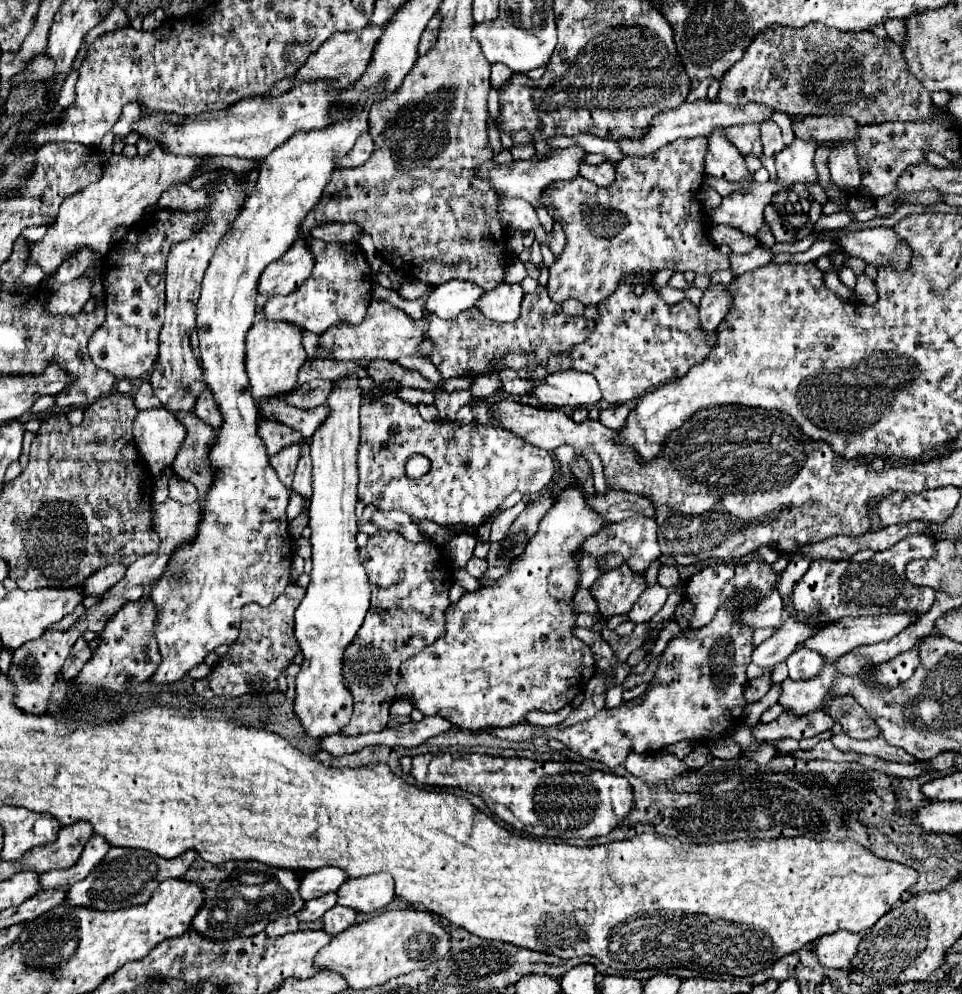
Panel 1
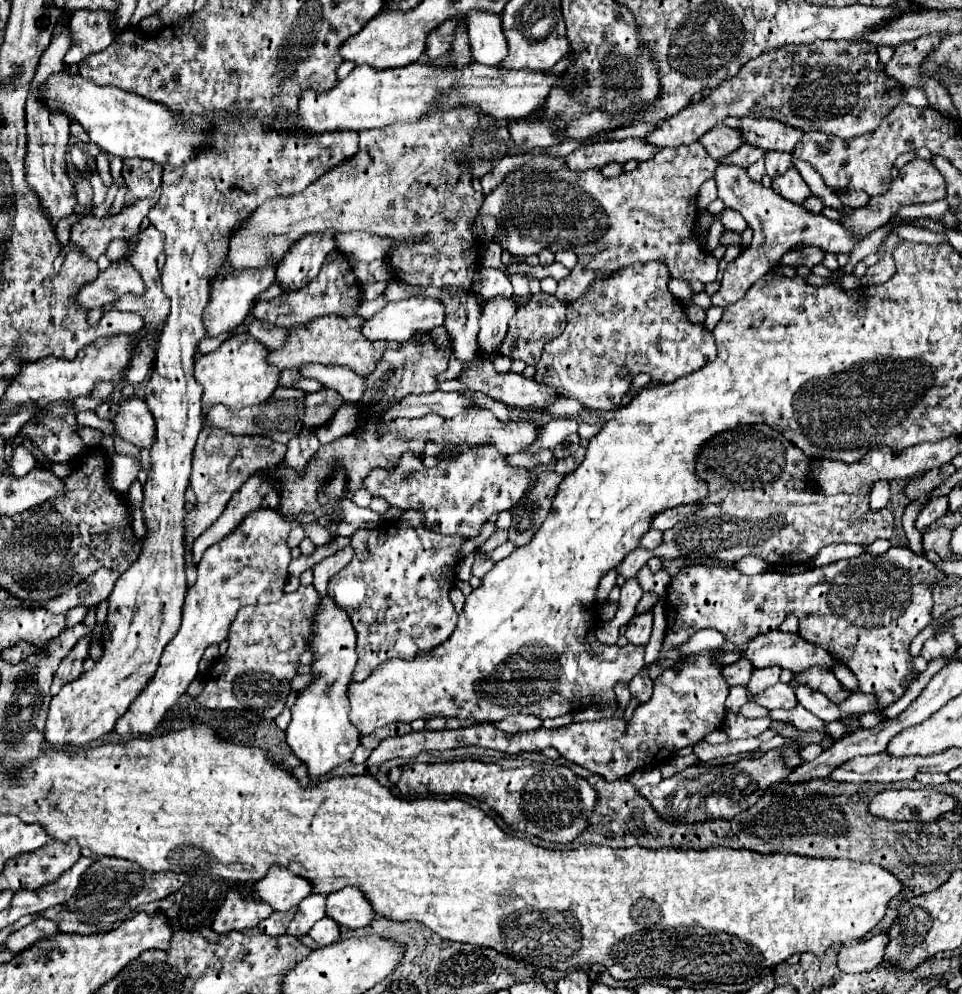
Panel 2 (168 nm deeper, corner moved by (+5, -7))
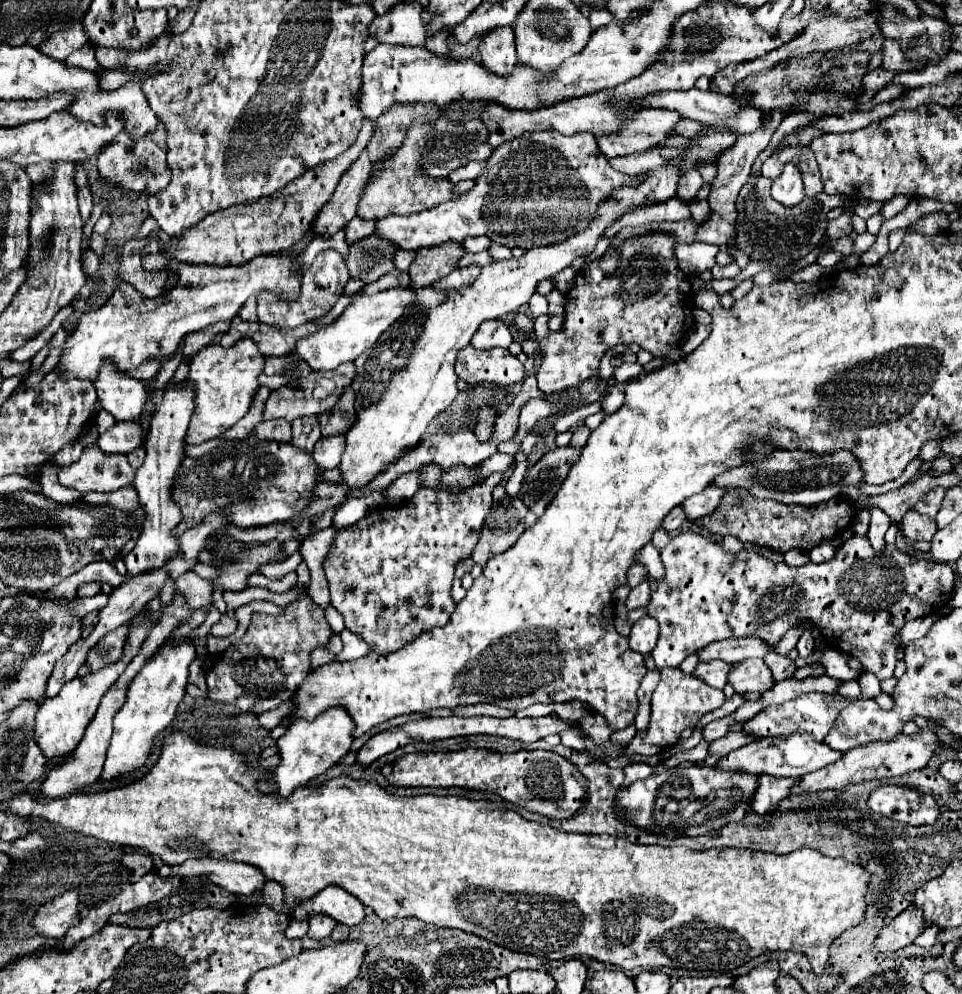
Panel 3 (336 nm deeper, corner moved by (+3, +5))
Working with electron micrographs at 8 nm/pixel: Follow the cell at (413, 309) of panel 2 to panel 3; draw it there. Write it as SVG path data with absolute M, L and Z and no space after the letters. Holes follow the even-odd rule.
M386 289L382 293L376 295L362 295L358 299L354 299L344 313L330 325L322 325L316 333L300 339L294 347L294 351L290 351L286 355L286 373L282 373L286 377L286 387L290 389L300 389L300 375L296 373L296 367L300 361L304 361L312 373L324 373L324 371L332 371L342 363L354 361L356 357L360 357L366 349L370 349L378 337L394 323L400 319L400 315L406 311L406 307L414 305L416 293L412 289Z

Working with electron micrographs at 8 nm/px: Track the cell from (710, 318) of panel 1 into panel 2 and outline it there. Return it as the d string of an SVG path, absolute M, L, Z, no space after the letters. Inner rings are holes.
M720 163L716 167L714 181L718 187L718 197L724 201L726 207L742 213L748 227L754 229L754 239L750 247L744 253L740 253L738 259L728 263L724 277L720 281L720 289L718 293L712 295L712 307L728 307L740 301L748 293L748 287L752 287L766 271L770 271L780 259L780 255L790 251L794 245L796 247L820 247L822 251L828 251L834 255L852 253L852 249L858 245L858 237L850 229L840 225L840 221L814 215L806 211L802 205L796 205L780 197L770 187L764 187L762 183L752 181L744 167Z

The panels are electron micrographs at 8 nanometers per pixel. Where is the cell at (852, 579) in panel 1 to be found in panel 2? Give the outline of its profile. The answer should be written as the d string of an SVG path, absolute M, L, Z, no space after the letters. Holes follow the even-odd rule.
M890 547L882 555L862 553L856 559L834 561L798 575L764 571L750 577L736 567L692 565L672 577L668 585L668 627L658 663L664 659L662 667L670 667L682 659L674 647L686 643L698 629L718 629L726 641L742 645L758 633L778 629L784 617L794 613L800 623L800 637L812 643L828 643L836 663L846 665L856 675L858 691L876 695L878 707L886 709L904 695L908 681L920 677L912 671L910 643L932 621L932 591L924 585L946 576L935 565L928 575L920 575L920 557L908 547Z

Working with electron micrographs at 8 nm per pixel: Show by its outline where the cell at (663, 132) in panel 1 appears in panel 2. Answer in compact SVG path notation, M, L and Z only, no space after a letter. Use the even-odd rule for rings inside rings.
M646 137L642 139L622 139L622 141L606 141L606 143L596 143L594 147L580 147L576 149L574 153L570 153L566 159L564 159L564 165L570 169L570 171L588 171L588 169L602 169L610 163L626 163L630 159L634 161L648 161L656 155L656 151L660 151L656 145L648 143Z

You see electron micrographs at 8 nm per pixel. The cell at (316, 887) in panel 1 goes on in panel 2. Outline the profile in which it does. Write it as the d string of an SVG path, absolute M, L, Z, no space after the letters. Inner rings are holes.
M272 867L264 879L254 883L256 897L270 903L274 911L290 911L304 897L312 895L312 883L304 877L290 875L282 867Z

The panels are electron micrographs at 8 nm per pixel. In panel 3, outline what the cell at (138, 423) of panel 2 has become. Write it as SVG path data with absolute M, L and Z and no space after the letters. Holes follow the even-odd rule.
M110 361L102 363L94 381L94 389L98 393L100 405L118 421L136 419L144 409L144 383L134 377L128 377L124 371L118 371L118 367Z

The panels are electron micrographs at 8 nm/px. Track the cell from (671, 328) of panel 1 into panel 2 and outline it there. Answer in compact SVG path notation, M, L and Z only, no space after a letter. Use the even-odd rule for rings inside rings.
M636 263L626 267L626 271L612 275L608 283L600 283L596 291L588 291L588 295L582 295L576 303L570 303L566 309L566 331L546 343L536 365L534 379L554 385L564 397L580 401L590 411L608 413L616 411L624 403L624 397L632 389L634 377L640 373L646 373L654 383L664 385L712 363L712 359L716 359L716 343L712 333L702 323L688 321L684 305L668 293L668 279L670 275L664 263Z

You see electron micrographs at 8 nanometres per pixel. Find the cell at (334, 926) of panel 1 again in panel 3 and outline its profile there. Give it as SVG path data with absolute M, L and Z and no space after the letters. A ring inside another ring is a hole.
M314 915L314 919L310 919L310 929L308 929L308 937L312 939L324 939L334 931L336 923L334 919L326 919L326 915Z

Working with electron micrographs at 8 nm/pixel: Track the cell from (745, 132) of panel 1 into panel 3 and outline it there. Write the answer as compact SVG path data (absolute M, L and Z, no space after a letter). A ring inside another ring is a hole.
M682 119L680 123L676 123L674 131L670 131L670 137L688 137L692 139L694 135L698 135L702 129L702 123L692 121L692 119Z

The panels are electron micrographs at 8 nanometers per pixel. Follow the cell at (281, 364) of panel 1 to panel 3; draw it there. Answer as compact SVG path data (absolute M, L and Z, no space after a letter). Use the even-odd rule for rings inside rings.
M242 339L242 343L236 343L228 351L218 345L208 345L190 359L190 371L182 383L192 383L196 391L196 409L184 439L188 445L200 445L208 439L224 435L224 431L228 431L248 413L254 393L258 391L258 375L262 373L262 363L264 357L260 355L258 347L254 347L252 339Z

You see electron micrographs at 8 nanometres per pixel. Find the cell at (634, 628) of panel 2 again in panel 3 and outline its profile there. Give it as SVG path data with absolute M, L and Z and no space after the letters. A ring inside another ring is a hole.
M646 615L632 625L632 633L628 637L632 651L646 655L656 647L656 641L658 641L658 623L654 623L654 619L648 619Z

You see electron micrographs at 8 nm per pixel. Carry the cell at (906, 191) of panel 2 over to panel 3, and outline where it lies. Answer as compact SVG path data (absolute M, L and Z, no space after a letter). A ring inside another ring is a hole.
M842 213L838 219L828 221L826 237L828 237L828 239L838 239L838 237L850 235L850 231L852 231L852 227L850 227L850 215L848 215L848 213Z

